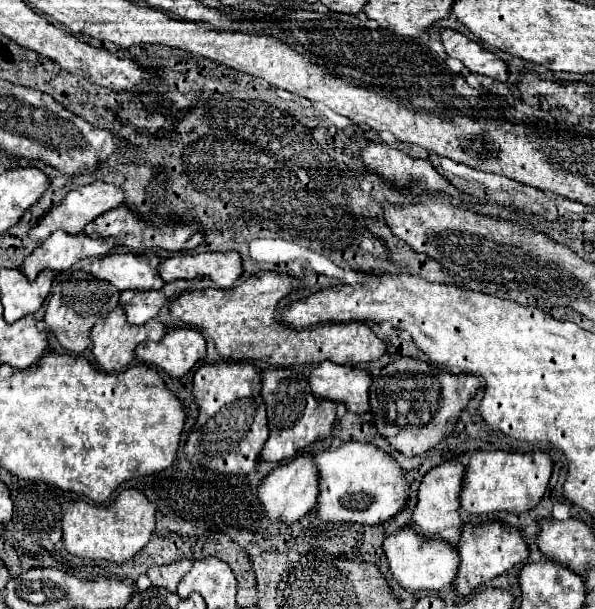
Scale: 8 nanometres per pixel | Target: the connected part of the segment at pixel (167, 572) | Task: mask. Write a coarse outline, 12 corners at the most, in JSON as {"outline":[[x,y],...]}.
{"outline":[[192,561],[154,565],[148,577],[154,587],[176,593],[176,585],[190,571]]}

